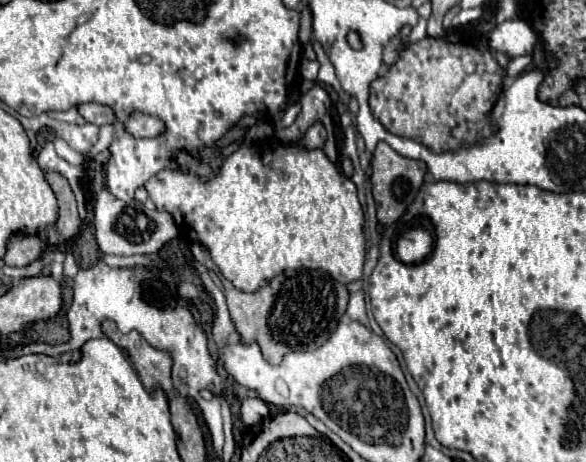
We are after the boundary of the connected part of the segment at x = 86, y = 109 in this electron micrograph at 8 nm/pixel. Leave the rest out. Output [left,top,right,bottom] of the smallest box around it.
[77,104,115,126]

